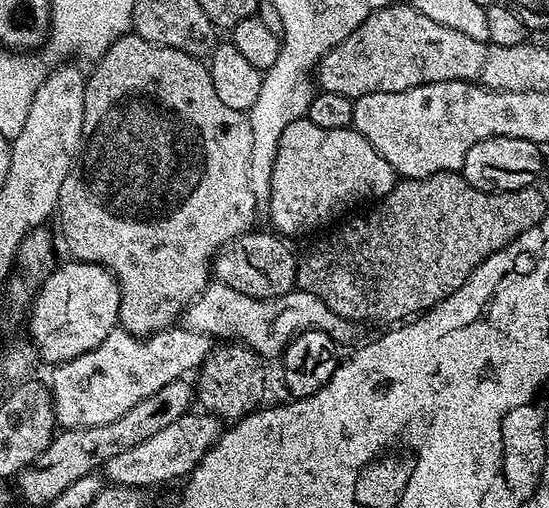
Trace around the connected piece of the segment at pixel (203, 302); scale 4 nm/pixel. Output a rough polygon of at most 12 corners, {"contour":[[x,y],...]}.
{"contour":[[208,284],[184,328],[232,338],[262,359],[328,330],[325,302],[294,291],[260,301]]}

